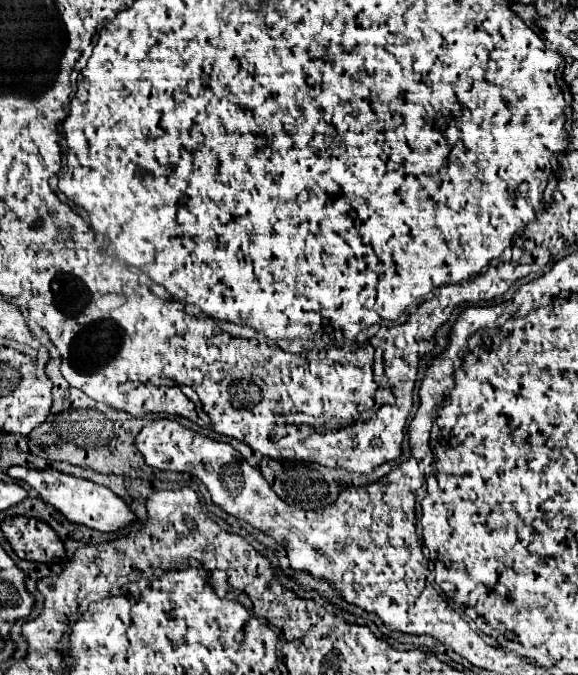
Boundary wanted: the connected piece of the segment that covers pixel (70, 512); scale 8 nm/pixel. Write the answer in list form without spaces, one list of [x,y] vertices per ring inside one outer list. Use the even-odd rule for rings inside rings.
[[[11,466],[7,470],[7,474],[15,480],[27,482],[41,496],[43,502],[51,504],[57,512],[61,512],[67,520],[71,520],[75,524],[83,524],[83,526],[99,530],[99,532],[115,532],[135,520],[135,514],[129,510],[129,506],[117,494],[113,494],[109,488],[99,486],[95,482],[75,478],[71,474],[63,474],[63,472],[57,472],[51,468],[31,470],[31,468],[23,468],[23,466]]]

